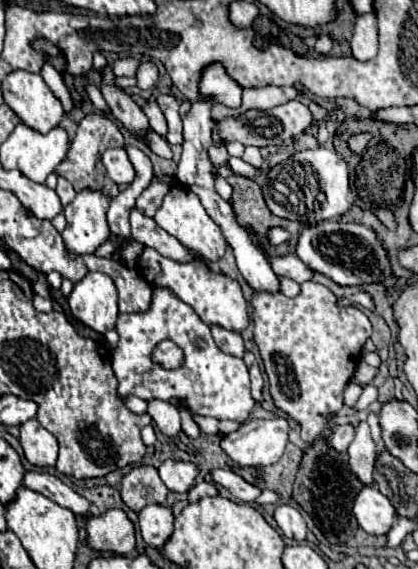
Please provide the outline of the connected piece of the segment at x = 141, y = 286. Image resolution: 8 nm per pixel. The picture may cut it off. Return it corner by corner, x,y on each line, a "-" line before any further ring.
116,262
116,288
120,294
118,300
120,312
142,314
150,310
150,298
152,298
150,284
146,284
136,270
130,270
118,262

